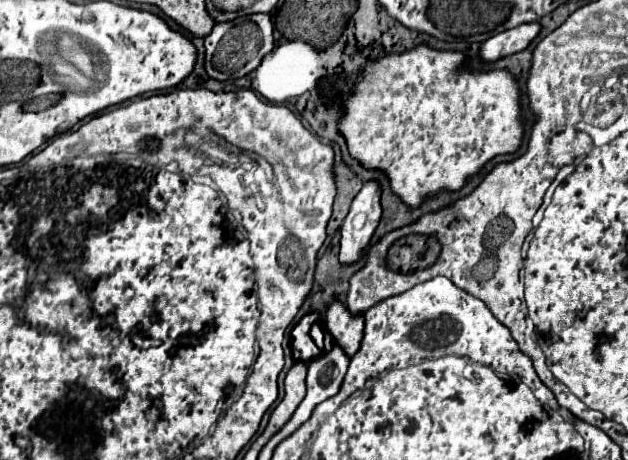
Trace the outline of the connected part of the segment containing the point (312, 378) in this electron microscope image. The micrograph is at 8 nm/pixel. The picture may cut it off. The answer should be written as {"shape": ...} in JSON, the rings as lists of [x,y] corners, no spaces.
{"shape":[[[333,346],[331,352],[323,352],[317,360],[309,364],[309,376],[307,376],[307,394],[293,414],[293,418],[283,426],[281,434],[289,434],[297,430],[303,422],[307,422],[313,414],[313,410],[325,402],[329,396],[335,396],[339,392],[339,386],[345,378],[349,366],[349,358],[339,346]]]}

